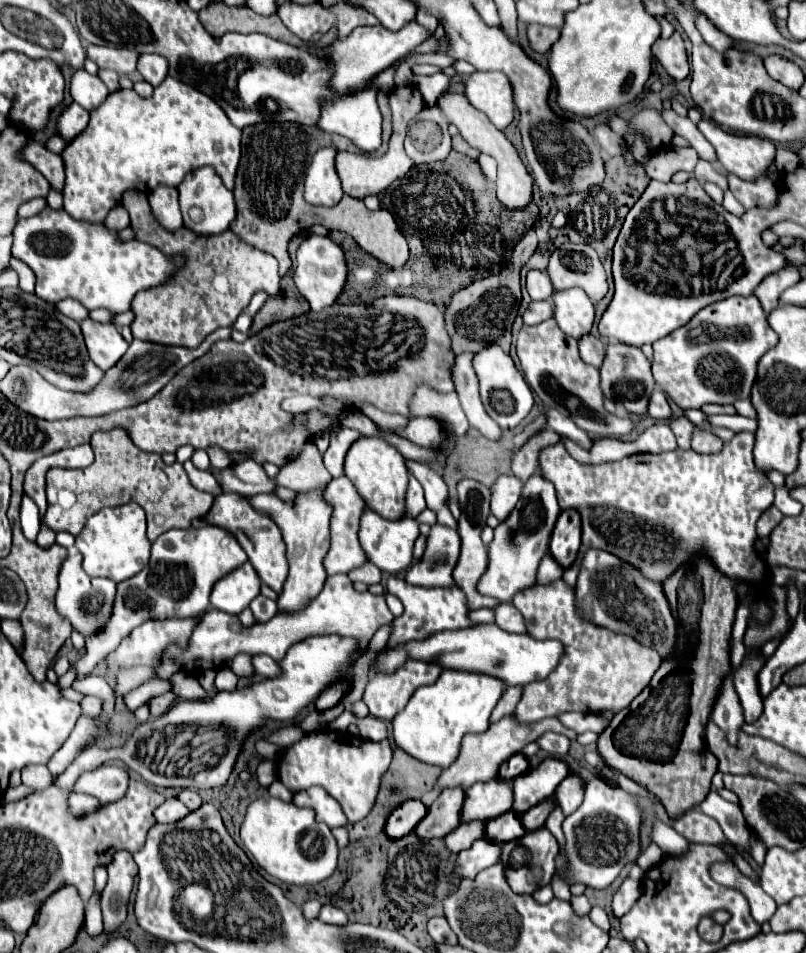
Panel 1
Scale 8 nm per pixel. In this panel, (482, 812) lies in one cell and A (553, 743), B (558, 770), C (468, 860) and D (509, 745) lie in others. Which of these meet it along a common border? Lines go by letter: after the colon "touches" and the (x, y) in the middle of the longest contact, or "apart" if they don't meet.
A: apart
B: touches (512, 794)
C: apart
D: touches (481, 782)

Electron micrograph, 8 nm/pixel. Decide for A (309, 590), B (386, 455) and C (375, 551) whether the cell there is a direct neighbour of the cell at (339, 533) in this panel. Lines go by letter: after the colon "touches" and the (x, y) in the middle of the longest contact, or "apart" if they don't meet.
A: touches (329, 532)
B: touches (356, 489)
C: touches (358, 538)

